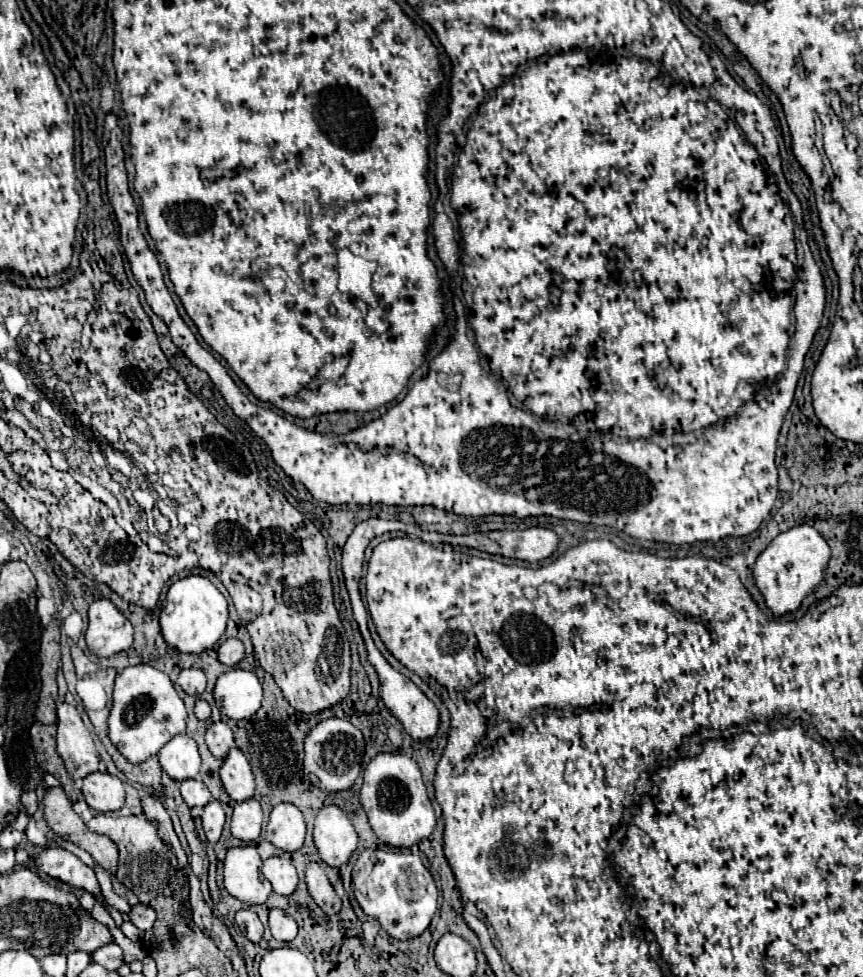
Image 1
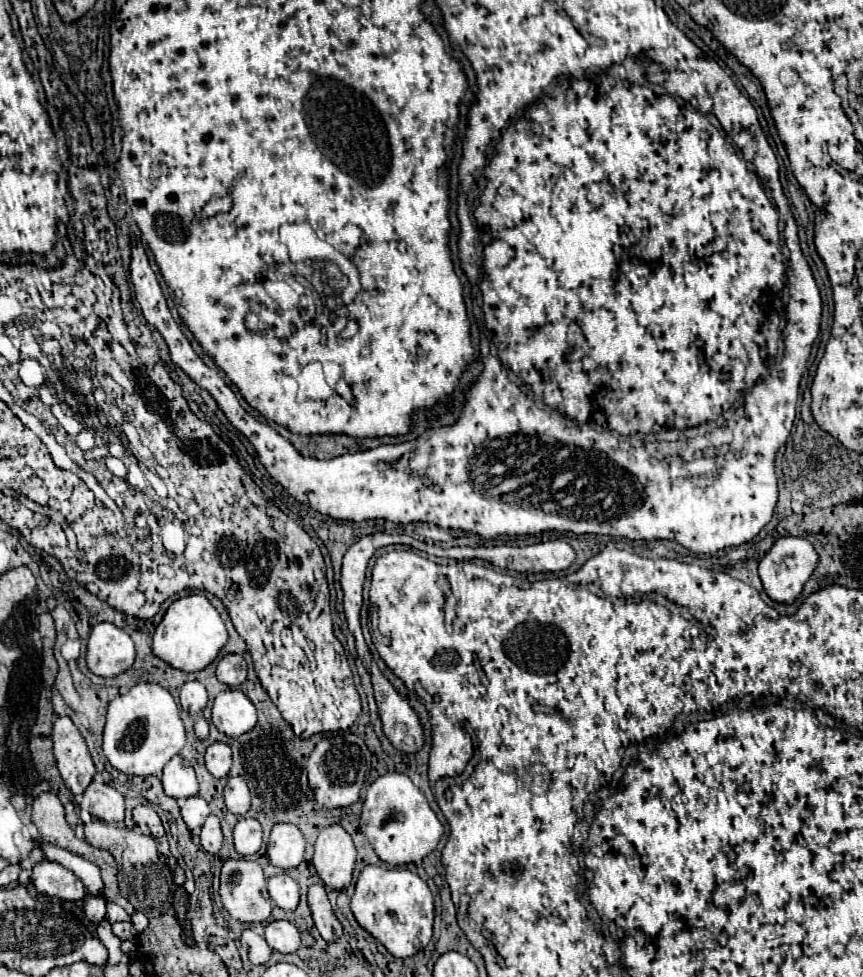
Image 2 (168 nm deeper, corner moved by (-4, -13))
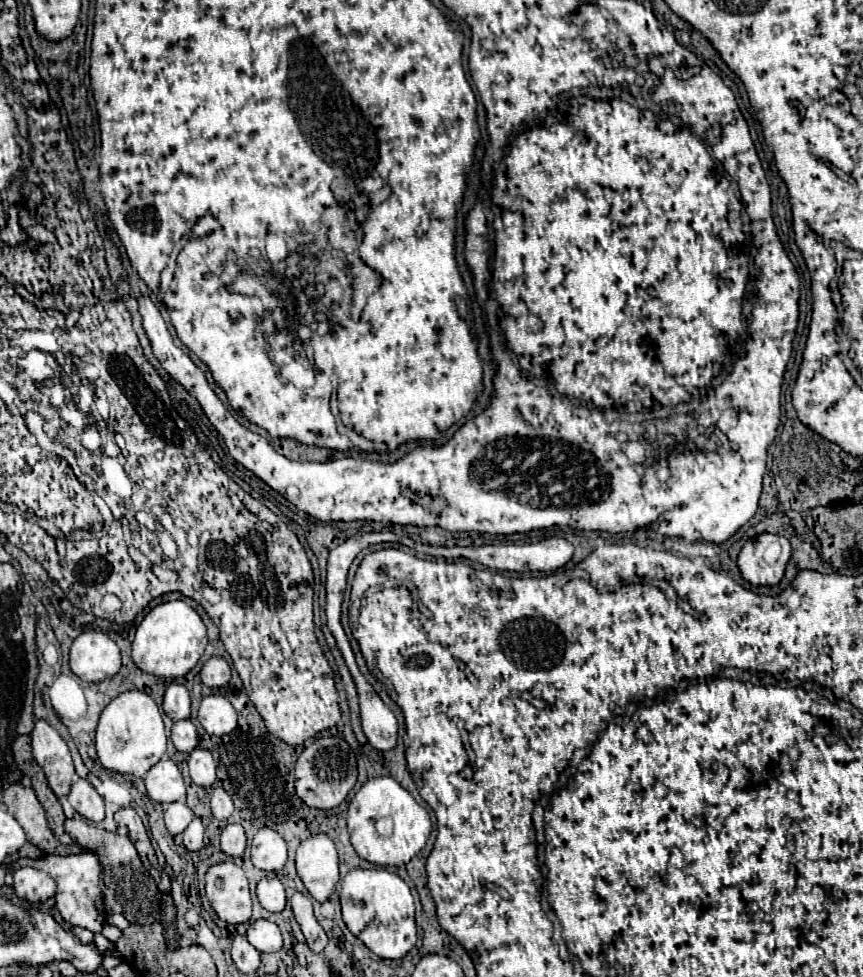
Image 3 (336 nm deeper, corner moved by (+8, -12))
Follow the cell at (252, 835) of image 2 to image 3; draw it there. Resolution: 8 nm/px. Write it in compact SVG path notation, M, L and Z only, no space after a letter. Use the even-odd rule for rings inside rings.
M227 824L221 832L221 850L231 856L239 858L245 852L245 830L241 824Z

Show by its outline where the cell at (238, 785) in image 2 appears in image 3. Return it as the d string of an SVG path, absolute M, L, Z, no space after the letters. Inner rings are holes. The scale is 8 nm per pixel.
M215 788L211 794L211 812L217 820L227 820L233 814L233 800L223 788Z

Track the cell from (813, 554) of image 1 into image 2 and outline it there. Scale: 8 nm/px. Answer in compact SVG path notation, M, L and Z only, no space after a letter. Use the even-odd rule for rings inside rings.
M781 537L759 563L759 577L763 581L765 593L777 603L793 603L801 595L813 571L817 569L817 561L819 561L817 551L807 539Z

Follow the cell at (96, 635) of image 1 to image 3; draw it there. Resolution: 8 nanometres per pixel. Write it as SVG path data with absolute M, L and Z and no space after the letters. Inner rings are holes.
M87 630L71 644L69 668L85 682L103 682L121 668L119 646L107 634Z

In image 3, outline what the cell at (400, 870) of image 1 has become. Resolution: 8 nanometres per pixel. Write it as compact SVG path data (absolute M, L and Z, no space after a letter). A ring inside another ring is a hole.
M383 868L347 872L341 882L341 910L347 928L379 958L399 960L417 942L415 902L409 886L393 872Z

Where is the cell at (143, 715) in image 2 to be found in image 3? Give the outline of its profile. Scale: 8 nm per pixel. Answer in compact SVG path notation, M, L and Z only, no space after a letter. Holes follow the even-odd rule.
M129 690L113 698L101 712L95 744L103 768L143 778L145 772L161 760L167 748L165 726L155 700L139 690Z

